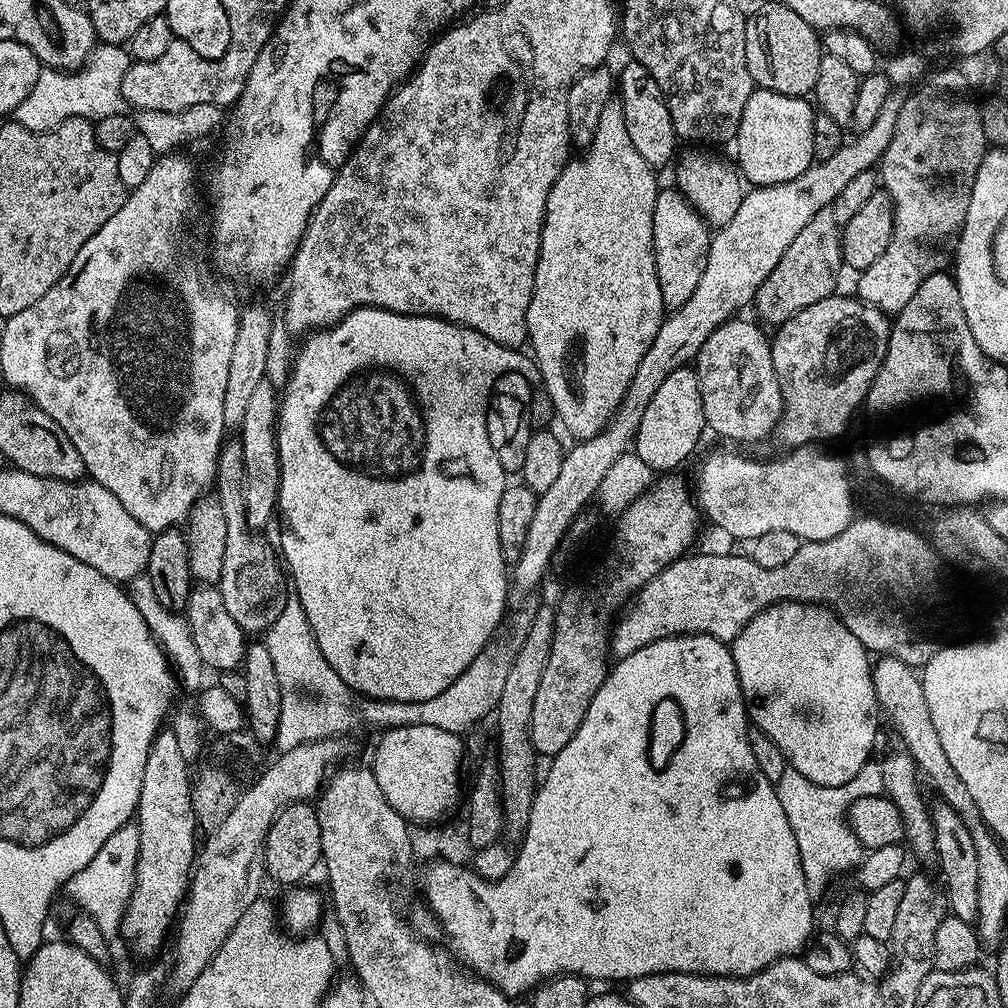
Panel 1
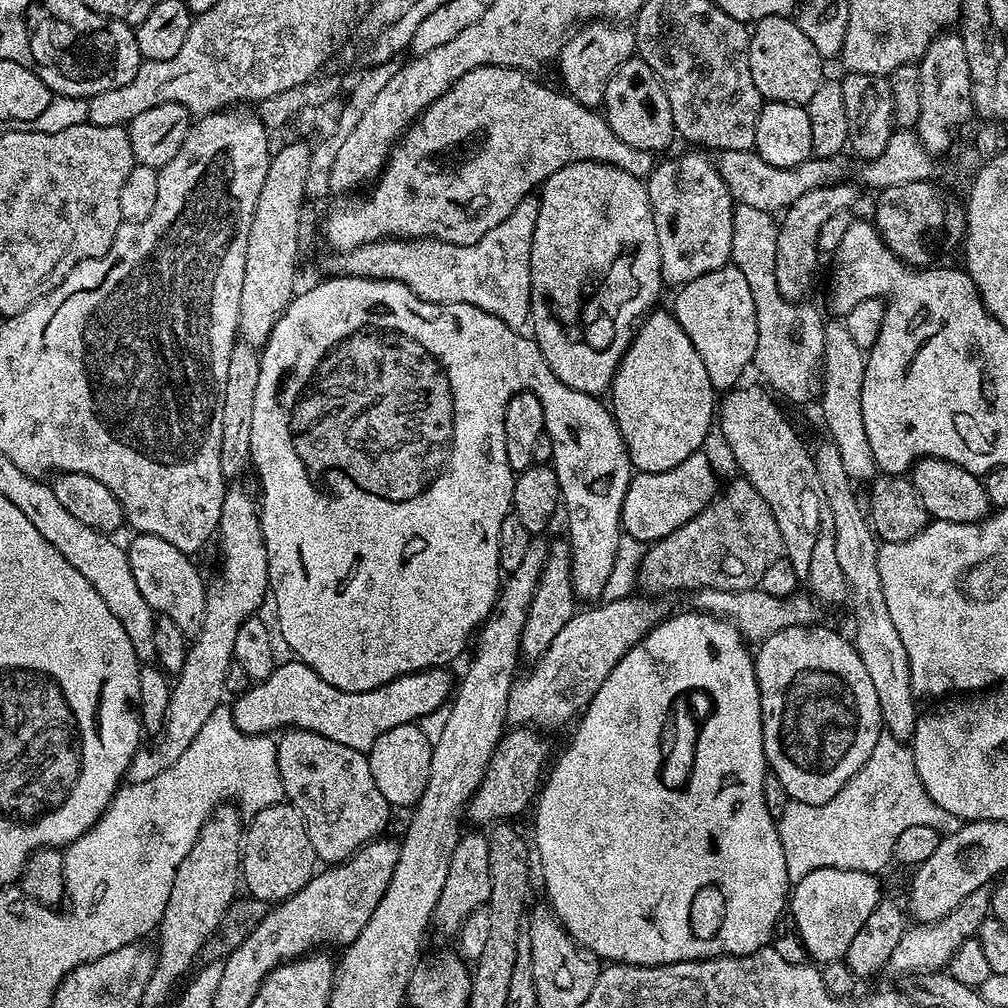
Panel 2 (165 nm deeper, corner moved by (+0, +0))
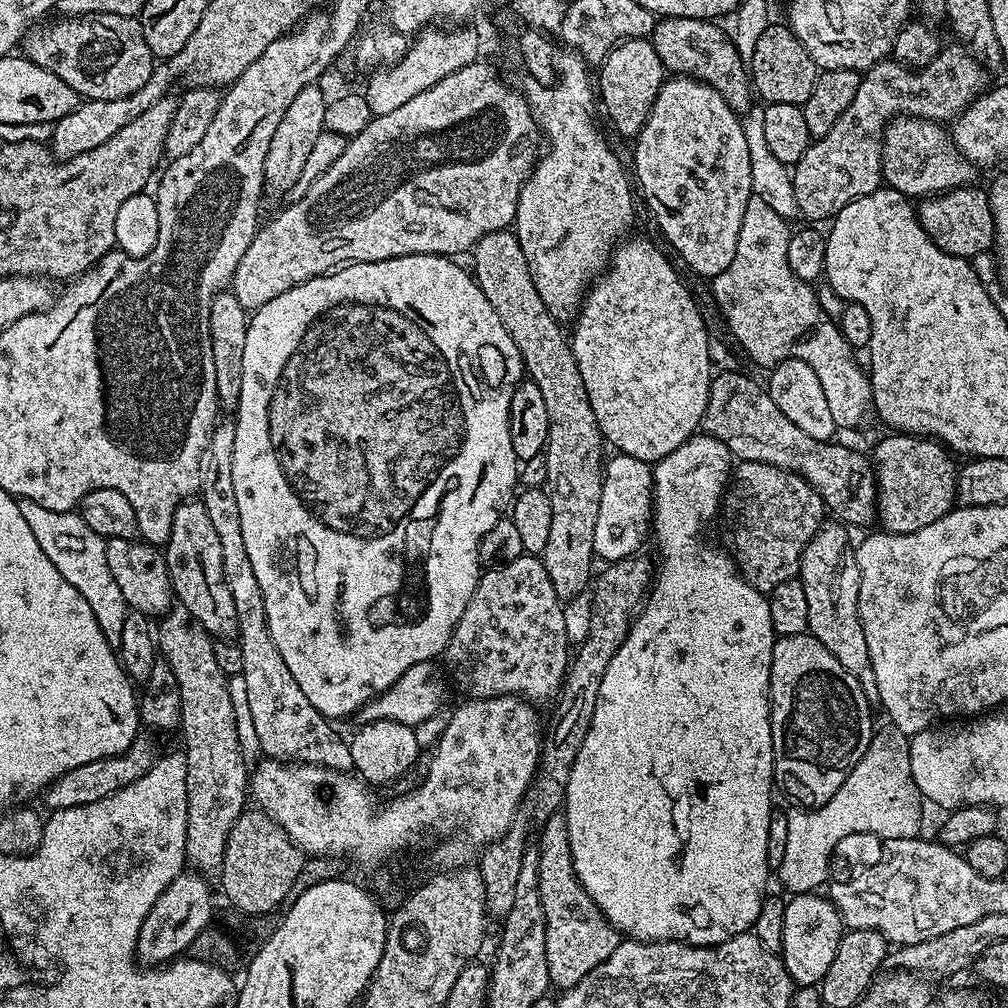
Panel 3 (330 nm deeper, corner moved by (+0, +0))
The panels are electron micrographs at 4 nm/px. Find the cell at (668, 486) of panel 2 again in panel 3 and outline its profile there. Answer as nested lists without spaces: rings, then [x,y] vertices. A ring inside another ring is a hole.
[[[615,453],[602,468],[602,495],[598,504],[597,525],[594,526],[594,550],[597,559],[605,563],[637,555],[652,530],[653,467],[632,455]]]

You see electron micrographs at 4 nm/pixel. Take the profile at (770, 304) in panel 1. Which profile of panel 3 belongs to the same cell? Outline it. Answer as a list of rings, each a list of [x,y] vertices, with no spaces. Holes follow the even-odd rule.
[[[952,42],[949,48],[948,45],[941,47],[940,53],[934,58],[934,62],[930,62],[930,66],[926,66],[925,68],[907,68],[905,64],[900,64],[891,58],[878,61],[873,68],[869,68],[867,72],[863,73],[860,85],[858,86],[858,94],[854,94],[854,102],[850,102],[850,106],[846,106],[842,118],[838,118],[838,122],[834,122],[834,127],[830,130],[830,134],[813,139],[809,143],[806,154],[802,154],[802,158],[791,169],[797,213],[801,217],[804,215],[808,219],[805,221],[808,222],[816,222],[812,220],[825,220],[825,222],[828,222],[835,218],[850,202],[854,202],[863,196],[868,196],[871,192],[877,192],[882,186],[882,146],[884,145],[884,132],[888,128],[890,121],[895,117],[903,115],[917,116],[919,120],[930,120],[933,122],[955,121],[956,117],[968,109],[972,105],[973,100],[979,99],[985,89],[989,87],[990,82],[988,82],[987,75],[989,76],[989,73],[986,71],[984,65],[967,48],[956,42]]]

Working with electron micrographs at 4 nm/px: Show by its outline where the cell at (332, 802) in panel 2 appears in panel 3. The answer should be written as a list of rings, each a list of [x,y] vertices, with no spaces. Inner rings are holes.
[[[217,423],[212,430],[208,450],[204,462],[204,476],[200,479],[198,499],[206,506],[206,514],[210,522],[214,522],[214,530],[218,530],[218,543],[222,546],[222,572],[226,578],[226,586],[230,586],[230,594],[234,597],[234,610],[238,610],[238,630],[236,636],[242,652],[242,672],[246,682],[246,699],[250,701],[250,715],[254,718],[254,730],[258,734],[260,752],[265,757],[297,764],[313,764],[339,772],[352,772],[352,759],[348,749],[348,740],[335,732],[333,721],[322,715],[314,706],[310,706],[310,698],[302,694],[298,682],[294,682],[294,674],[290,674],[282,654],[278,654],[278,646],[274,646],[274,638],[270,638],[270,626],[266,622],[266,602],[262,598],[262,586],[258,586],[258,577],[254,575],[254,566],[250,566],[250,558],[246,554],[246,542],[242,538],[242,514],[238,514],[238,501],[234,494],[234,434],[235,423]]]

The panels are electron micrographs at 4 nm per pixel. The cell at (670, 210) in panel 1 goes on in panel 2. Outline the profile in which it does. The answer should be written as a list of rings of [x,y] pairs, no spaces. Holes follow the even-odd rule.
[[[692,150],[696,152],[684,152],[681,156],[676,156],[673,160],[661,159],[657,163],[656,168],[648,177],[646,183],[648,186],[648,200],[652,203],[652,217],[654,218],[654,226],[658,234],[658,250],[660,251],[660,274],[665,285],[674,284],[673,286],[681,286],[691,282],[692,279],[701,278],[707,272],[718,270],[720,267],[729,263],[732,255],[732,209],[734,201],[732,199],[732,189],[724,181],[721,169],[716,168],[707,160],[705,153],[700,150]]]

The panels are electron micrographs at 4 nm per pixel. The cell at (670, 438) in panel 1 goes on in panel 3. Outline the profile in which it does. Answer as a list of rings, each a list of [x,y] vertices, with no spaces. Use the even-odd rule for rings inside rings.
[[[625,239],[613,251],[607,269],[589,287],[571,325],[570,343],[601,437],[607,443],[609,440],[617,453],[655,462],[697,435],[704,422],[714,367],[704,316],[691,290],[668,261],[669,253],[652,240],[632,239]]]

